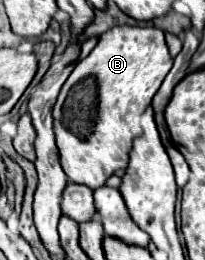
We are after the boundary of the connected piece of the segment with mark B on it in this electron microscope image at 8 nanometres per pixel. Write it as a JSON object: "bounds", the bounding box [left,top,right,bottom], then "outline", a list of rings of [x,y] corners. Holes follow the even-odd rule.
{"bounds":[54,25,172,189],"outline":[[[120,25],[112,27],[104,35],[100,35],[98,45],[92,49],[88,57],[84,57],[68,81],[64,83],[58,101],[54,105],[54,135],[60,151],[60,163],[64,173],[74,183],[84,183],[90,189],[98,189],[104,181],[118,169],[124,169],[128,163],[128,153],[132,141],[142,133],[140,117],[142,111],[150,105],[154,93],[160,89],[164,77],[172,69],[172,57],[168,53],[168,45],[164,41],[164,33],[158,27],[136,27],[136,25]],[[86,69],[94,69],[100,83],[100,109],[96,115],[96,127],[90,139],[80,139],[70,133],[62,121],[62,103],[72,85],[76,85],[82,77],[86,77]]]}

